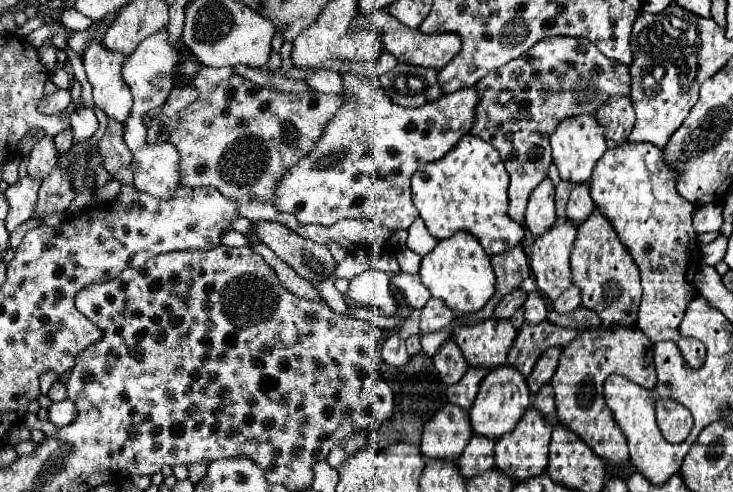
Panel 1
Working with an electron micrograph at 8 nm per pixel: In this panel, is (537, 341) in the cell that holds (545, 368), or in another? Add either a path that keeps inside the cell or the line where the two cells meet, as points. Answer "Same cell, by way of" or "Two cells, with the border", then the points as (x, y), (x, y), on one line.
Two cells, with the border (526, 377), (529, 377), (537, 360), (549, 348), (559, 347), (562, 349)

